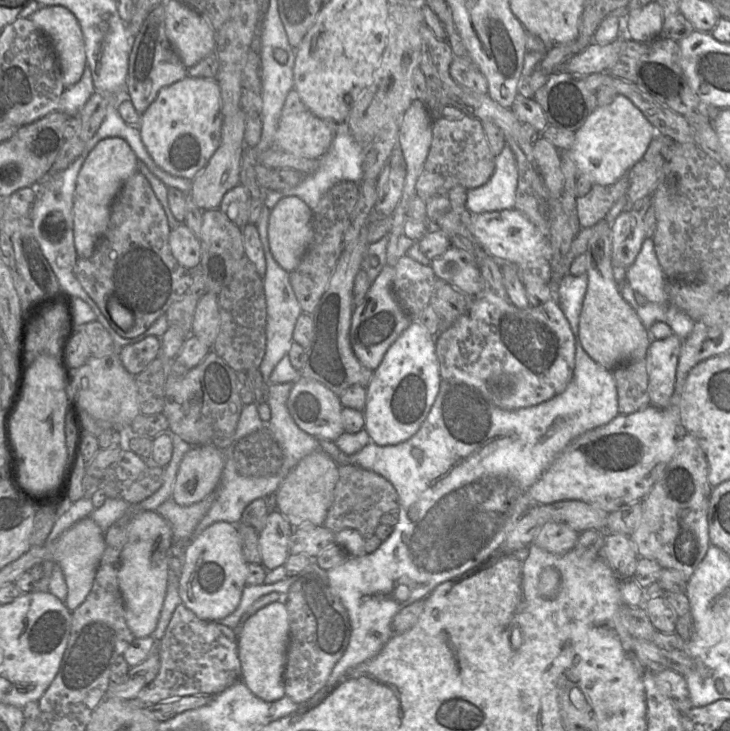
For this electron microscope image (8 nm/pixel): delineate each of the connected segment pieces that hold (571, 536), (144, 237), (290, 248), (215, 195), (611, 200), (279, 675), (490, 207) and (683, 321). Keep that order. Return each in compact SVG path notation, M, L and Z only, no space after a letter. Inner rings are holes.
M547 522L533 543L552 554L563 555L574 549L579 534L564 523Z
M136 171L116 195L107 230L93 255L87 259L78 258L75 264L77 280L111 327L123 338L135 338L146 332L191 284L191 269L182 266L171 252L170 231L165 211L149 181ZM109 297L115 297L133 313L134 325L131 329L123 330L113 322L107 310Z
M285 197L271 211L268 222L270 250L276 262L293 271L307 251L312 238L313 212L298 197Z
M242 108L231 116L223 118L221 141L202 171L192 180L191 197L202 210L219 208L220 202L233 187L240 184L240 171L244 152L244 127L246 114Z
M627 175L611 185L593 185L586 195L576 199L580 227L590 228L604 219L616 201L626 196L627 189Z
M276 601L258 610L242 625L238 636L241 680L258 698L272 702L285 696L283 672L289 639L289 619L285 602Z
M505 143L495 157L495 168L490 179L480 187L467 189L466 208L472 215L514 208L517 182L515 156Z
M646 238L634 263L626 269L626 276L618 285L621 297L634 309L644 328L650 333L655 322L664 322L673 333L685 340L694 330L695 321L679 310L671 301L668 292L668 279L658 262L652 238Z

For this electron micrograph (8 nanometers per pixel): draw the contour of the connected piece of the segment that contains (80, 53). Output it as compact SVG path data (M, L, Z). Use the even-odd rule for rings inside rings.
M43 6L28 18L51 41L66 89L76 84L87 64L84 38L77 18L63 6Z

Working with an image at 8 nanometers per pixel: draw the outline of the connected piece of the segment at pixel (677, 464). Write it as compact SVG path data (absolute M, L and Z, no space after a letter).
M686 433L679 439L676 451L662 475L642 500L642 514L634 532L629 536L641 558L656 561L662 568L678 570L688 581L705 557L710 545L708 506L712 487L708 482L708 462L697 439Z

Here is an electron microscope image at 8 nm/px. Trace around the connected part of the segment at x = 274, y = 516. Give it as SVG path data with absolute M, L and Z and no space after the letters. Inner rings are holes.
M278 510L269 512L266 524L259 532L262 565L267 571L285 564L290 555L293 529L295 528Z

